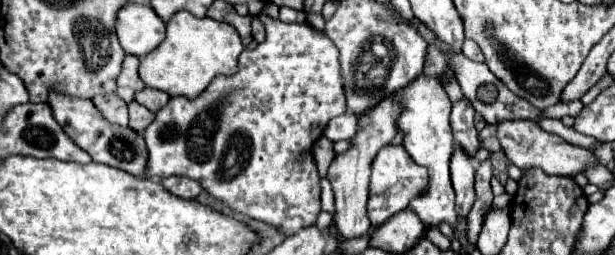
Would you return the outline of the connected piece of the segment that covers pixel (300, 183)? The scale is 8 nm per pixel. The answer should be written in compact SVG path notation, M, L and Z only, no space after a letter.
M260 16L260 20L266 26L266 40L262 44L258 44L258 48L254 50L244 50L238 58L238 72L230 74L230 76L216 76L208 88L196 96L196 98L186 98L186 96L170 96L170 102L156 112L154 122L146 128L144 136L146 136L146 146L150 152L148 158L148 170L146 170L146 178L150 176L188 176L194 180L202 180L202 188L206 188L214 198L226 202L232 210L242 212L246 216L252 216L256 220L262 220L266 224L272 226L280 226L282 232L286 236L296 234L300 228L310 226L316 222L316 216L320 212L320 174L318 174L318 166L312 154L312 146L316 142L316 138L322 136L326 124L330 118L346 114L346 92L342 90L342 72L340 72L340 62L338 62L338 48L334 46L334 42L326 36L316 32L310 24L284 24L280 20L272 20L266 16Z

